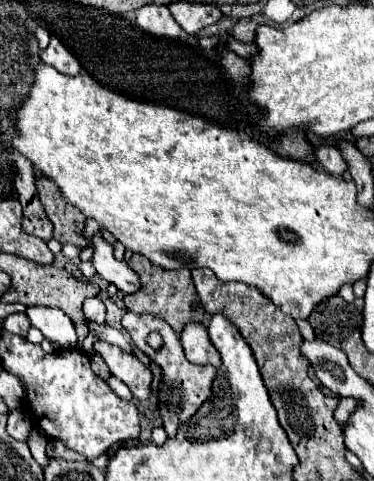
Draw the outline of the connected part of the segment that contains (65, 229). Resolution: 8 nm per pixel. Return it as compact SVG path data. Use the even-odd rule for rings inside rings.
M38 178L36 186L38 186L40 202L42 202L48 218L54 224L54 240L58 240L60 244L76 242L76 246L86 248L90 242L80 236L80 230L82 230L86 218L60 194L60 190L56 190L54 182L48 182L48 178ZM74 224L78 230L76 236L74 236Z

